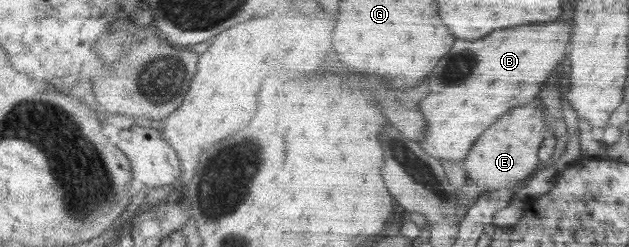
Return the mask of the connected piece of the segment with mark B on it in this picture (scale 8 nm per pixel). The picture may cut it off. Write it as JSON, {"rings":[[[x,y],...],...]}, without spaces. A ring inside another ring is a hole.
{"rings":[[[553,22],[553,24],[539,24],[529,28],[511,28],[505,32],[495,32],[485,40],[457,40],[453,52],[441,60],[435,72],[428,76],[427,85],[431,92],[423,104],[419,104],[425,118],[427,118],[427,134],[421,138],[419,146],[423,146],[431,156],[437,160],[461,162],[468,158],[476,142],[487,132],[493,124],[505,116],[505,112],[513,110],[515,106],[533,102],[547,82],[549,74],[557,68],[563,68],[563,60],[572,52],[569,48],[571,36],[571,22]]]}

